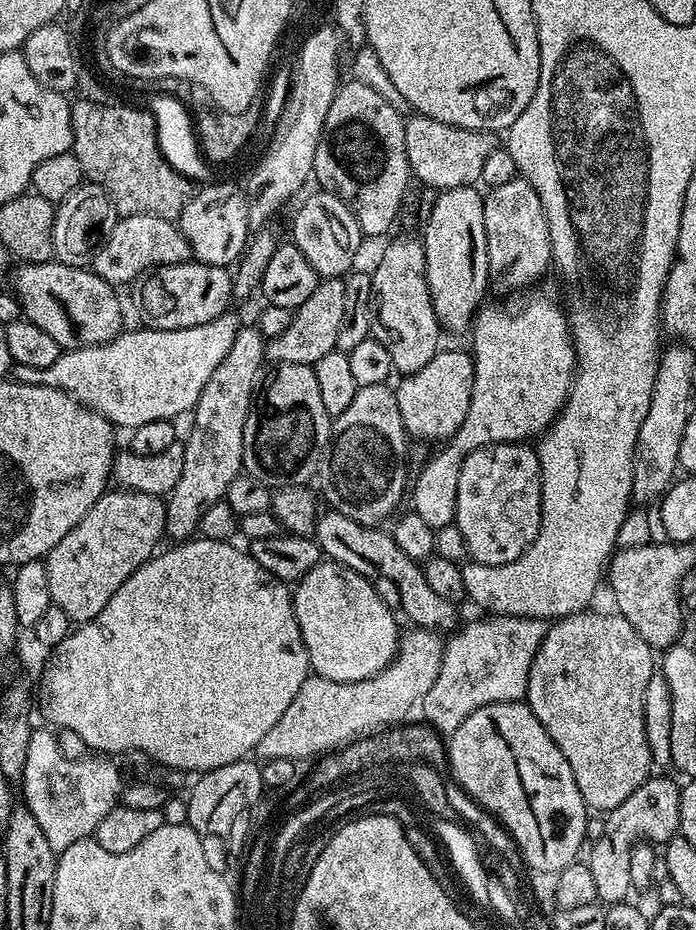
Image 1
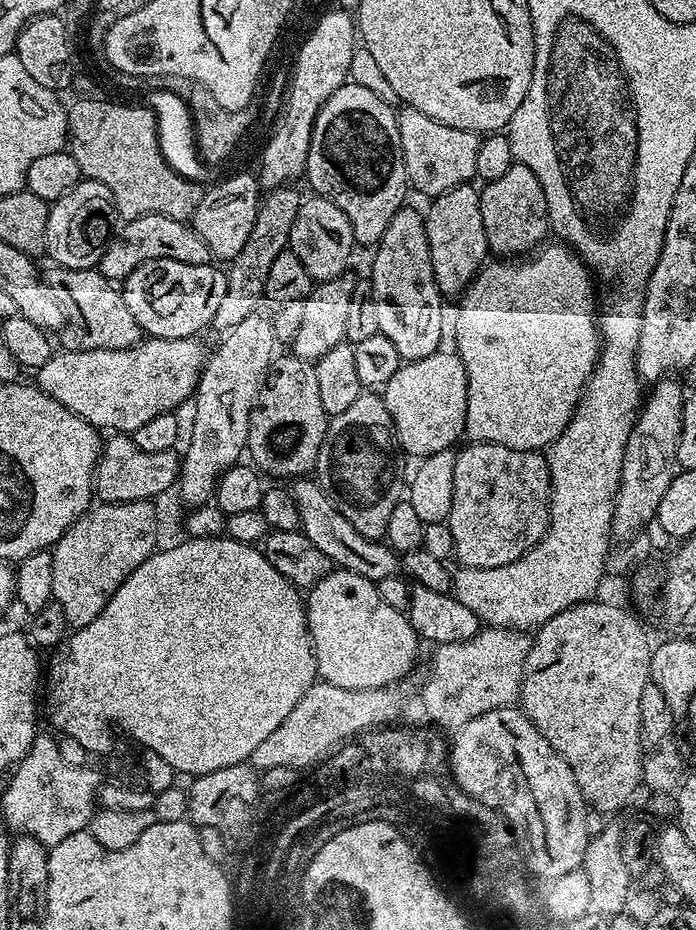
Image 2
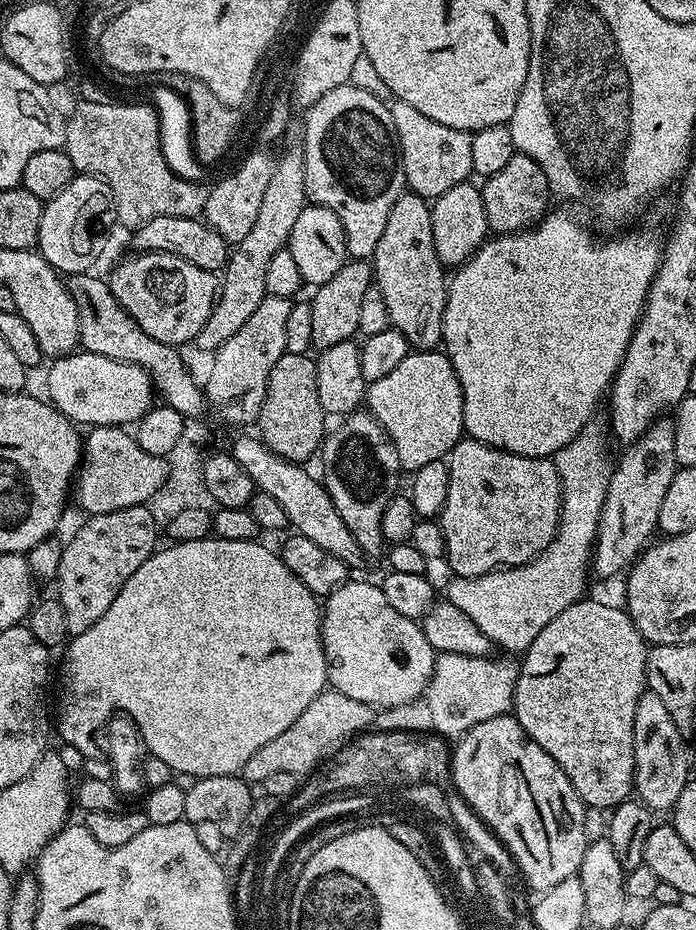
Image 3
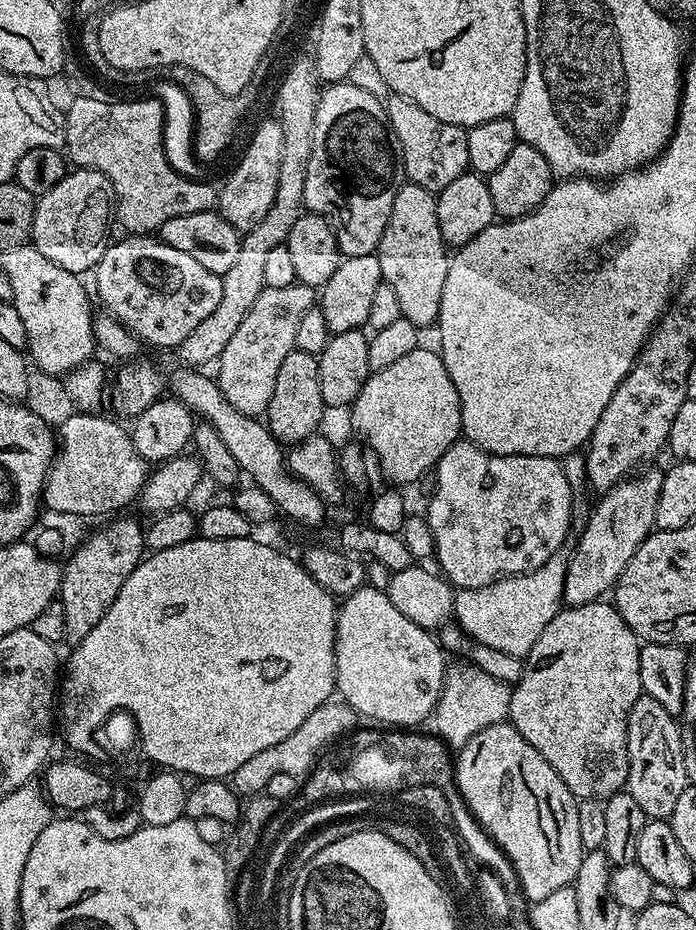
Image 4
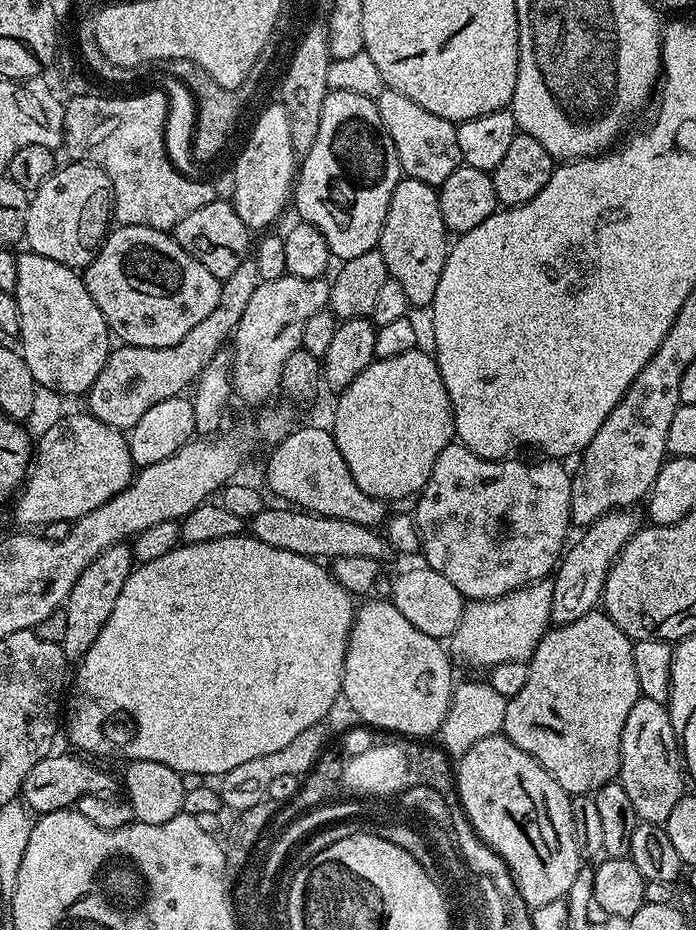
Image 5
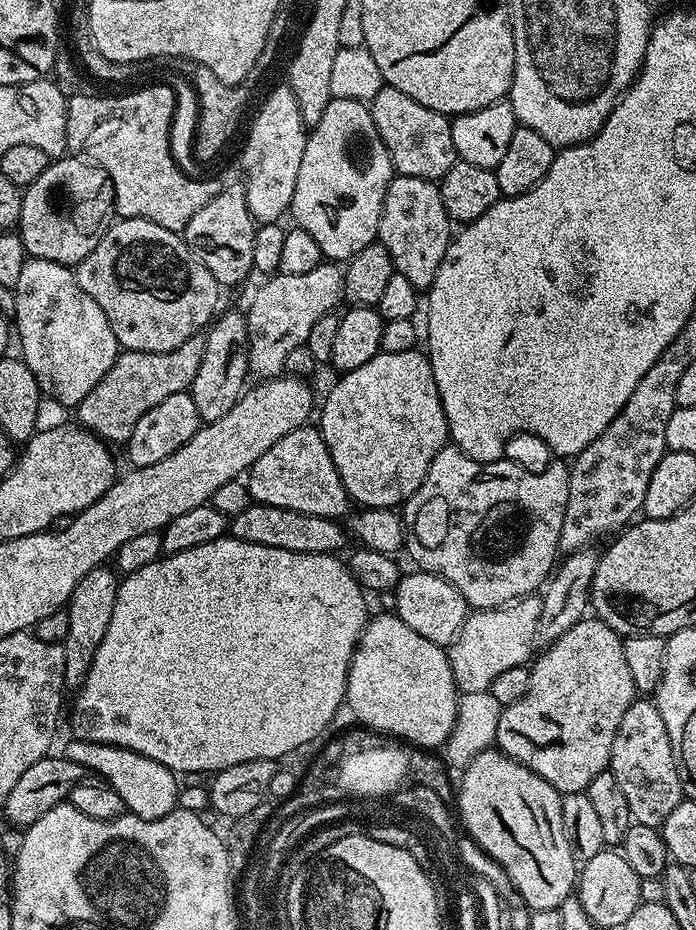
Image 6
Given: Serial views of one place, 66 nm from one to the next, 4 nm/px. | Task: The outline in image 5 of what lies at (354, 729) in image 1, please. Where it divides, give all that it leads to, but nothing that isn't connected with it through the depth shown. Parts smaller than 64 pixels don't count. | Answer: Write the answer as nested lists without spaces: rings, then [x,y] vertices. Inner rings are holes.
[[[317,726],[310,730],[302,730],[294,742],[282,746],[282,750],[274,750],[274,754],[262,754],[262,758],[250,758],[250,762],[242,762],[242,766],[234,766],[225,776],[219,777],[218,791],[220,803],[225,809],[232,808],[233,813],[250,810],[250,806],[258,806],[258,802],[268,795],[270,782],[285,774],[305,777],[316,765],[316,759],[325,747],[323,727]]]

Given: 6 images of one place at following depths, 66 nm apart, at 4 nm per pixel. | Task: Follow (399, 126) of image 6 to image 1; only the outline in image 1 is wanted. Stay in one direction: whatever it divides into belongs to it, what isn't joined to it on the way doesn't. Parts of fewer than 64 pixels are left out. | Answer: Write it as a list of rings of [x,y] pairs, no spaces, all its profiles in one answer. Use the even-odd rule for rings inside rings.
[[[412,114],[405,119],[406,158],[411,175],[416,176],[428,188],[443,190],[458,186],[473,187],[480,180],[486,158],[498,146],[491,132],[479,132],[469,128],[455,128],[446,122],[438,122],[429,116]]]

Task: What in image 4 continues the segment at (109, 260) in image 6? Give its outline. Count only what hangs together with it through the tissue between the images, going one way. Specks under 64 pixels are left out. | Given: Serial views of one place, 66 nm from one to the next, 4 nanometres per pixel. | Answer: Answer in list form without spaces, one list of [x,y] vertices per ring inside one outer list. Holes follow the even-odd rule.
[[[128,234],[123,238],[105,247],[94,269],[103,311],[122,322],[145,345],[179,349],[182,341],[214,314],[214,306],[222,299],[221,277],[206,270],[190,254],[166,246],[155,235]]]

